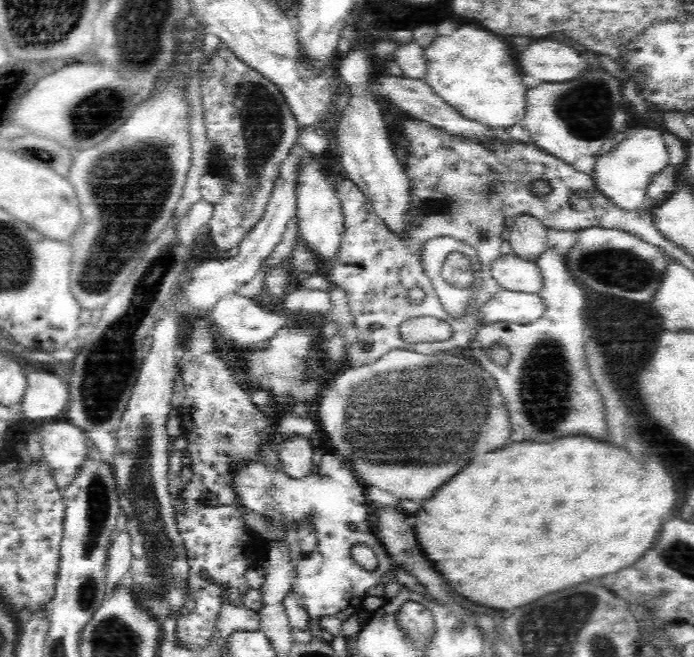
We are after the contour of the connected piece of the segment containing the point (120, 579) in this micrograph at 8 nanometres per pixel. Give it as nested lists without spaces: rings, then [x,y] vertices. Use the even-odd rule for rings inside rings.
[[[124,532],[116,534],[112,540],[112,546],[108,550],[108,564],[106,564],[106,582],[108,582],[108,594],[114,592],[116,586],[124,584],[128,580],[130,568],[132,568],[132,536]]]

